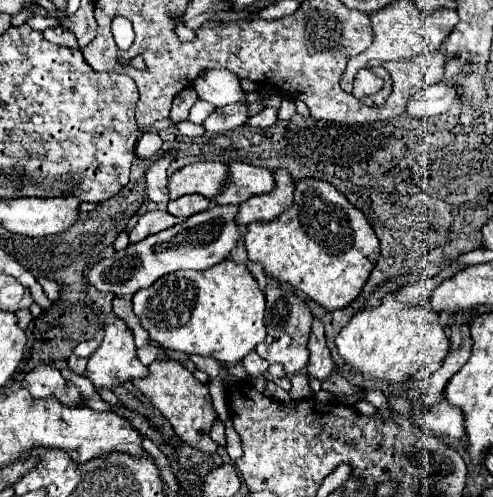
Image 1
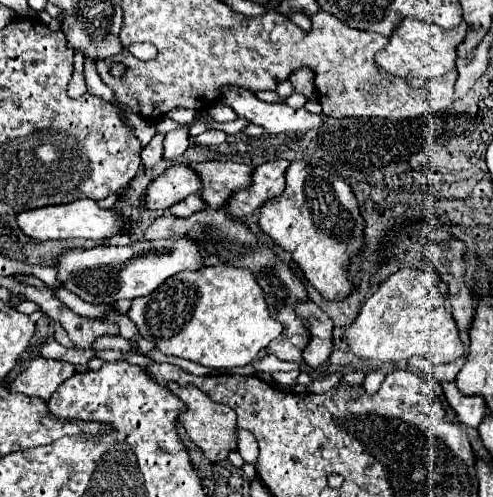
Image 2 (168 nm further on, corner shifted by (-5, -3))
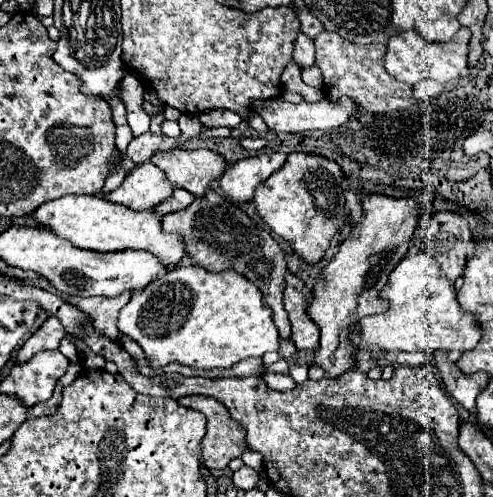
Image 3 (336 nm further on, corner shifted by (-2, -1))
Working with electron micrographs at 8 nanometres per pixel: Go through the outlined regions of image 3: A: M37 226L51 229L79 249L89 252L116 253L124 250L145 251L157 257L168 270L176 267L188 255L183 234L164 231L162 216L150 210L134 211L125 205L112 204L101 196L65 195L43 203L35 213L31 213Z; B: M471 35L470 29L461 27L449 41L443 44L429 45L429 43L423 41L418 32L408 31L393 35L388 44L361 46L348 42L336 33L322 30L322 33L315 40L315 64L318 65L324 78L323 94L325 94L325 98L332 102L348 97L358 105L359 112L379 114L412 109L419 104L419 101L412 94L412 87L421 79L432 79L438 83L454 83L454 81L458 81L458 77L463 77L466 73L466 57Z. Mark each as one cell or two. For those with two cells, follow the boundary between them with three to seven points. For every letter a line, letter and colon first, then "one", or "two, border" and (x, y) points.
A: one
B: two, border (387, 44), (383, 61), (384, 68), (399, 80), (412, 86)

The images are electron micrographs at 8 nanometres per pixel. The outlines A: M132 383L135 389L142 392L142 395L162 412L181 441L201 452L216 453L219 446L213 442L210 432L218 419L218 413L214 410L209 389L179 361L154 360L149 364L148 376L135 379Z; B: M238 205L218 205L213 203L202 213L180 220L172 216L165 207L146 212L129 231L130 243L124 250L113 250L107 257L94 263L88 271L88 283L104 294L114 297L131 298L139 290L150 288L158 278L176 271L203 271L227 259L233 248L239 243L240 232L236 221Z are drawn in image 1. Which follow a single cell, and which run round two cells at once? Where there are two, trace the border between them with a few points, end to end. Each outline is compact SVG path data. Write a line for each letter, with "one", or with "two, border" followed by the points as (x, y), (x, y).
A: one
B: two, border (180, 220), (174, 225), (130, 243)

